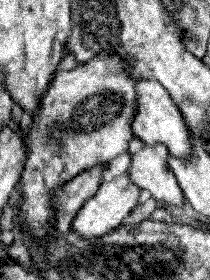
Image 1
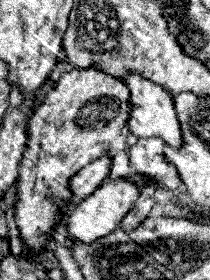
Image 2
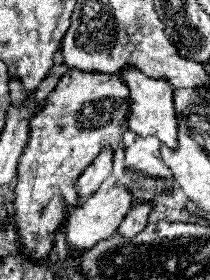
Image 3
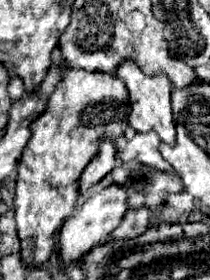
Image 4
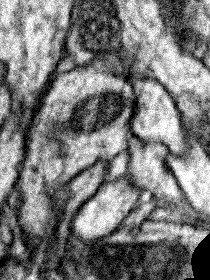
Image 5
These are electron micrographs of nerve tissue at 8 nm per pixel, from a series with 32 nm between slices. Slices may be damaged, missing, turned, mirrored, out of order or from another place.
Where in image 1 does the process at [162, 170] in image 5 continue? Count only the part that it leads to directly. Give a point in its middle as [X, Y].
[151, 168]

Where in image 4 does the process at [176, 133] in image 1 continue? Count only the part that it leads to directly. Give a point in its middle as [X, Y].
[151, 100]

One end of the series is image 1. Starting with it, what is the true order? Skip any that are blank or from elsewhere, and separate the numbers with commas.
1, 5, 2, 3, 4

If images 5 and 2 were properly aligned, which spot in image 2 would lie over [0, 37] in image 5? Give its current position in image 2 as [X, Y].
[2, 38]

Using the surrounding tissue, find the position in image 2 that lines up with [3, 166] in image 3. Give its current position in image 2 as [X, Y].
[4, 167]

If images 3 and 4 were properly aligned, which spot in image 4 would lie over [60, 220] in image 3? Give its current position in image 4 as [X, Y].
[57, 222]

